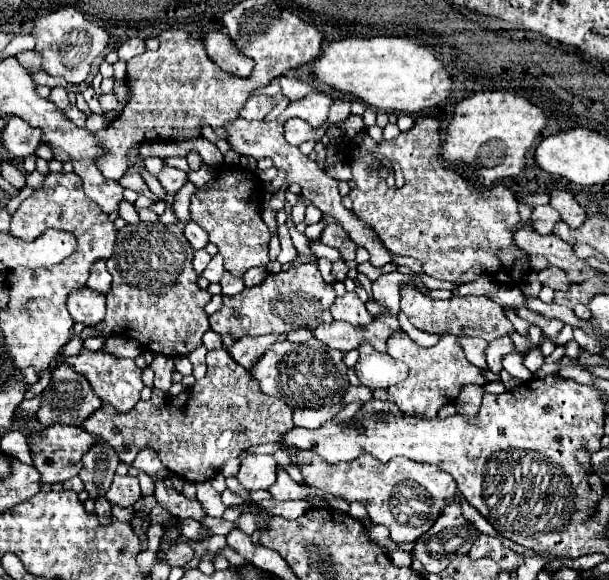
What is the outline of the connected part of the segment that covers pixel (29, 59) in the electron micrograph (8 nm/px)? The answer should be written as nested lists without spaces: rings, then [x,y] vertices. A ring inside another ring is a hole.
[[[32,50],[32,52],[22,52],[22,54],[18,54],[18,62],[26,68],[26,70],[30,70],[30,68],[40,68],[40,56]]]

